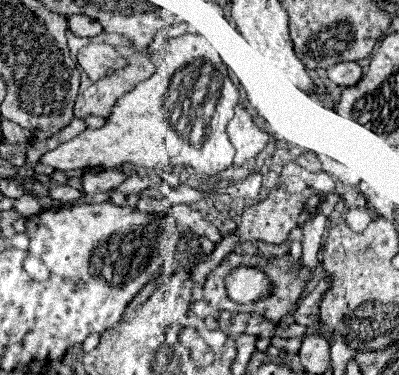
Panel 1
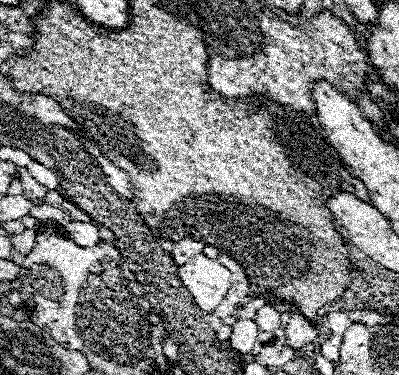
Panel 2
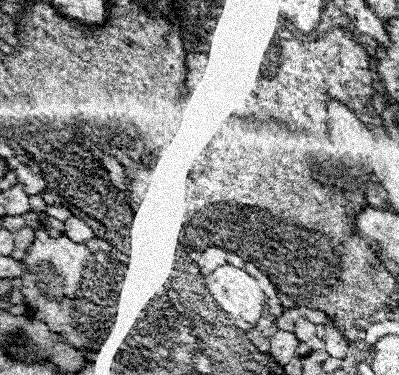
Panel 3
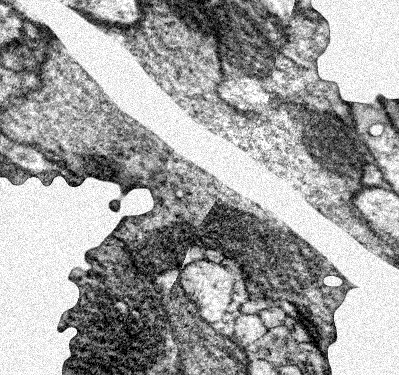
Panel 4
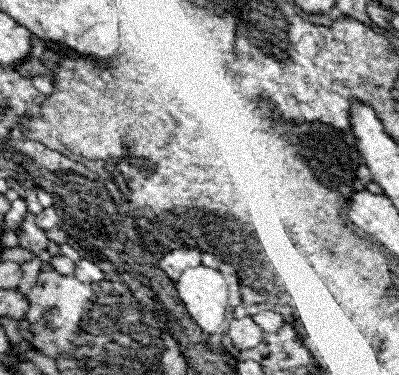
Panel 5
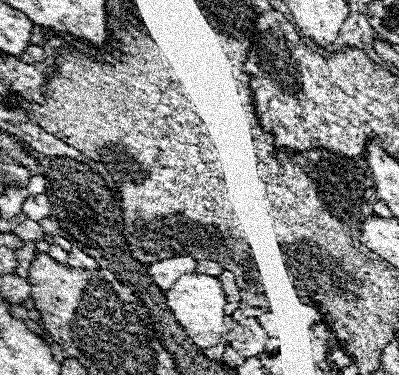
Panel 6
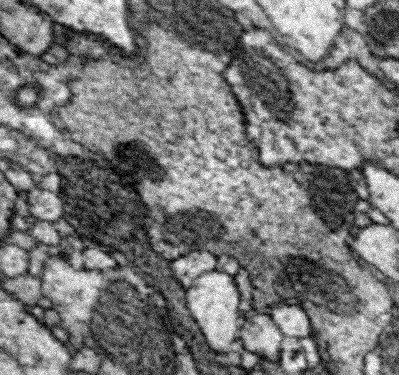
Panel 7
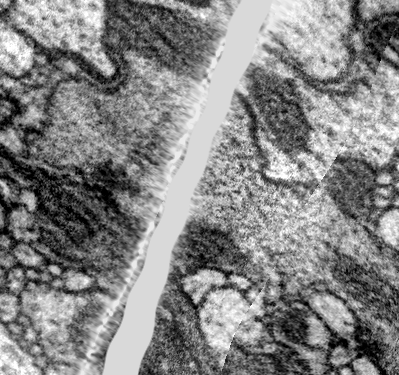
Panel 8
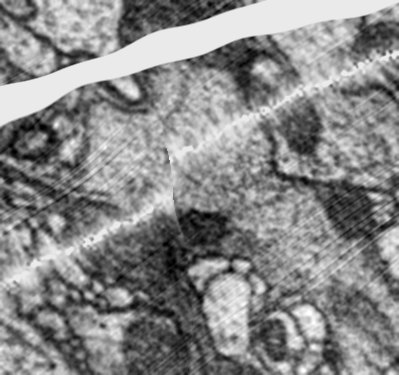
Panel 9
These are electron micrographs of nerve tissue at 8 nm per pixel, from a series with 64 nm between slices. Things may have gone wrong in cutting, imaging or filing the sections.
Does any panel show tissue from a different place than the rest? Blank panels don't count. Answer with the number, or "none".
1

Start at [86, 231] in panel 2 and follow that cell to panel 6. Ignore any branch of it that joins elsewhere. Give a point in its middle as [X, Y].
[77, 257]

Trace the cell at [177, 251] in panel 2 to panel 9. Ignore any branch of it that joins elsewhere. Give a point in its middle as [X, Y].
[200, 271]

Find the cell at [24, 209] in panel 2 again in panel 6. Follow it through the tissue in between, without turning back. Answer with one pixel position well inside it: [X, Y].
[28, 230]

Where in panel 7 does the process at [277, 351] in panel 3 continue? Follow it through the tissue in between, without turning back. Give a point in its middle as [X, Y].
[259, 336]

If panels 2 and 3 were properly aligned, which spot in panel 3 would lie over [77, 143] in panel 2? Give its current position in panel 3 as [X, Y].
[71, 134]

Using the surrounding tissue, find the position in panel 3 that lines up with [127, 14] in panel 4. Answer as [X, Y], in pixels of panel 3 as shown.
[93, 14]

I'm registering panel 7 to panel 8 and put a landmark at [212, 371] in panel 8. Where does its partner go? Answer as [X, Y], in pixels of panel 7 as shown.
[204, 358]

